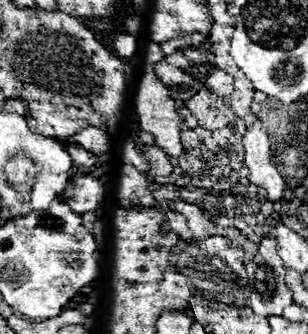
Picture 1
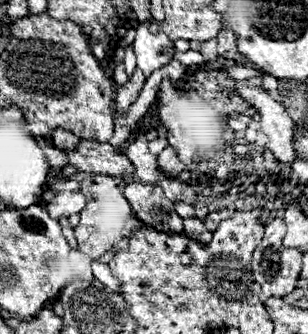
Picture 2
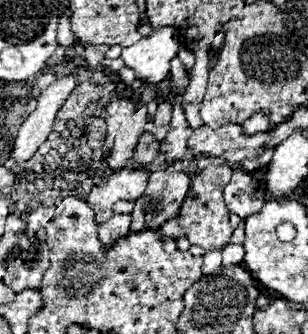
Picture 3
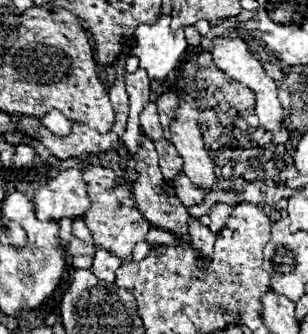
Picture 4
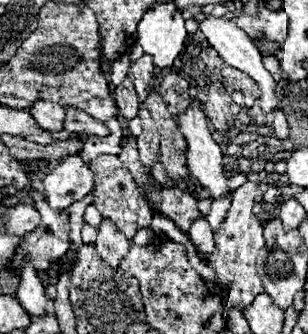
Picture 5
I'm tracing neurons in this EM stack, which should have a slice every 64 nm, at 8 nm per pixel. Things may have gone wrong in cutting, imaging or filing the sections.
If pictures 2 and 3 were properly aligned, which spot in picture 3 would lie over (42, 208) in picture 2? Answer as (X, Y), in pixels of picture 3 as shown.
(262, 204)

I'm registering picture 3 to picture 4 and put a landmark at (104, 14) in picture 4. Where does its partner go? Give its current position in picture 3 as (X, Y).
(203, 12)

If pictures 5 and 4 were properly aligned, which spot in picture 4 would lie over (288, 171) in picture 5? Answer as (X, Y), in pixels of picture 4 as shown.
(294, 157)

